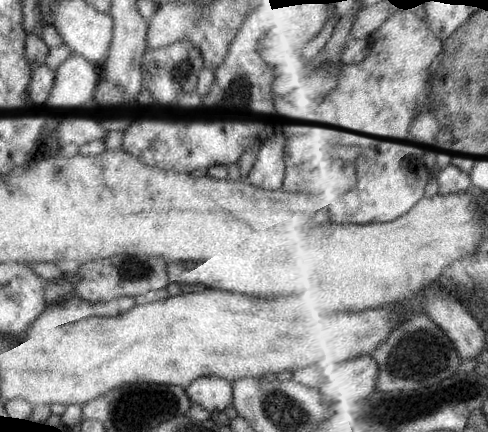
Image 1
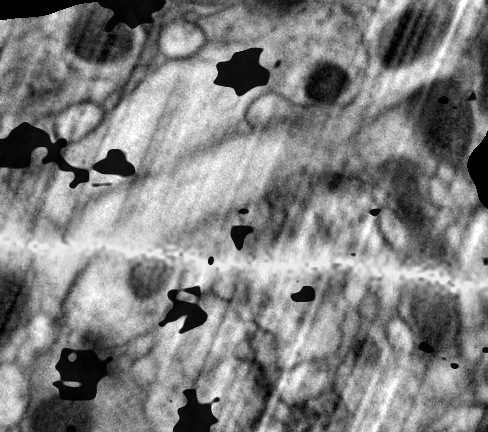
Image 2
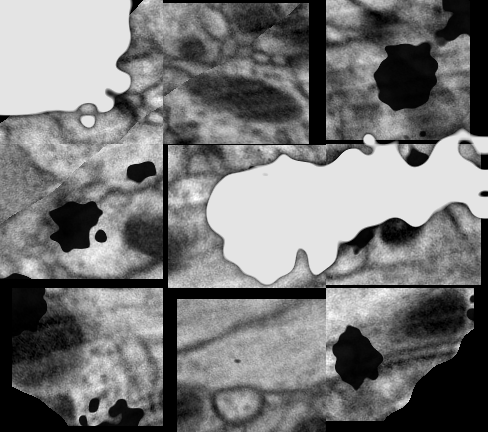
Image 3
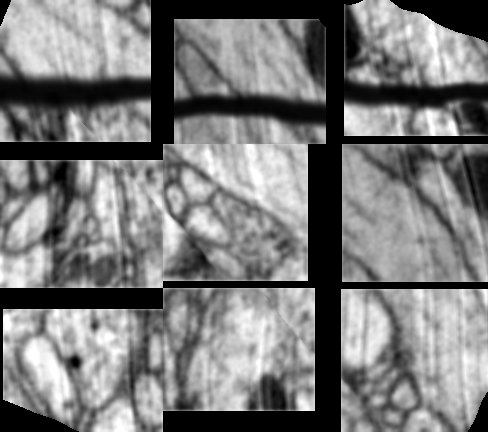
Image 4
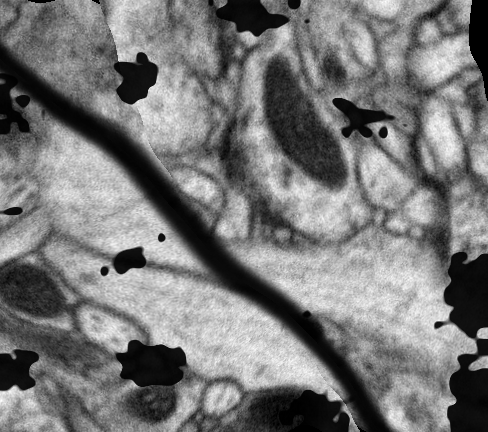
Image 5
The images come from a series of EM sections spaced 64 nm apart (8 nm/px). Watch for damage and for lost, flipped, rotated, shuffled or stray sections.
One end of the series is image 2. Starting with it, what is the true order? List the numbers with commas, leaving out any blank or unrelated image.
2, 3, 5, 1, 4

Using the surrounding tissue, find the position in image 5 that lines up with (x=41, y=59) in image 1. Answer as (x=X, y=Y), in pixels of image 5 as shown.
(x=471, y=103)

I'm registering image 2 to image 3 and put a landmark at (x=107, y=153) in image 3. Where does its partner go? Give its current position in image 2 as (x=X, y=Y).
(x=174, y=365)

